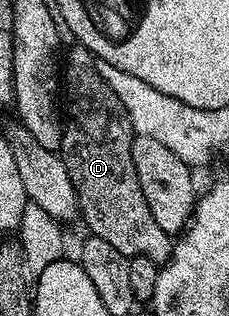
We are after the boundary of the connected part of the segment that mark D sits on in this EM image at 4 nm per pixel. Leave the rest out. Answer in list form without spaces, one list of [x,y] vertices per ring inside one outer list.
[[[71,45],[64,54],[60,82],[64,87],[60,153],[68,176],[72,176],[72,188],[76,188],[78,212],[85,229],[93,237],[108,240],[108,244],[128,260],[146,256],[157,264],[165,264],[173,250],[171,235],[156,224],[152,208],[148,208],[148,200],[144,200],[144,192],[140,192],[140,180],[130,155],[136,135],[130,128],[124,104],[120,104],[116,92],[108,88],[108,80],[100,76],[98,59],[93,52]]]

